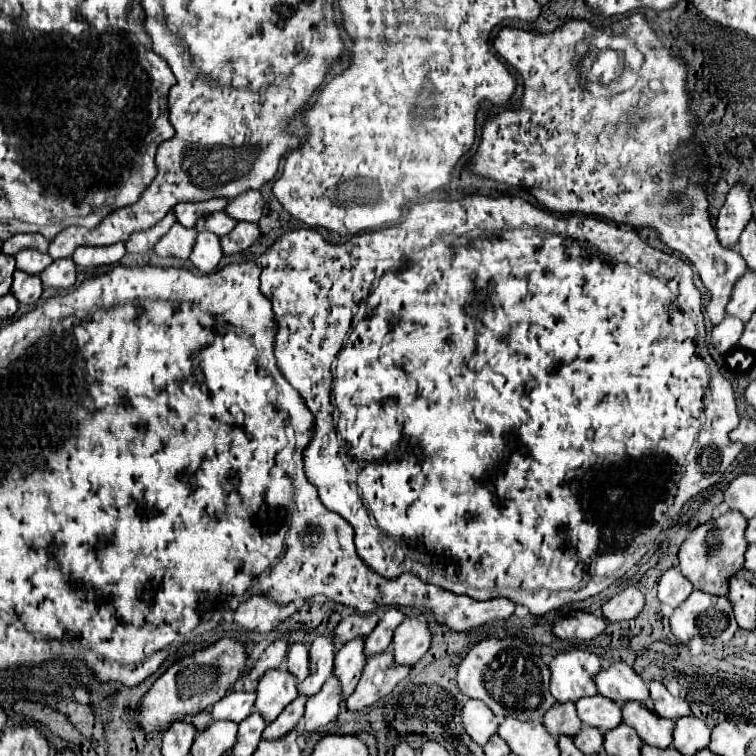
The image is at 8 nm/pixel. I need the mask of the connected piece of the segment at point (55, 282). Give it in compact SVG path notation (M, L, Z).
M67 257L67 259L59 259L51 263L39 277L43 281L43 287L69 289L77 281L77 269L75 269L75 263Z

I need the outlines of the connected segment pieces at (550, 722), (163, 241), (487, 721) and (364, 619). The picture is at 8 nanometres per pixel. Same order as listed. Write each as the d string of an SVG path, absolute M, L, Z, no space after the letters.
M557 703L555 707L551 707L545 717L543 717L543 725L547 727L547 731L553 737L559 735L577 735L577 731L581 731L581 719L577 717L577 709L575 703Z
M175 223L167 235L163 235L157 245L155 253L159 257L177 257L177 259L187 259L191 255L193 243L195 243L197 231L195 229L185 229L179 223Z
M469 699L463 707L463 723L465 731L471 735L471 739L479 745L485 745L491 735L497 733L499 719L485 707L485 703L477 699Z
M353 613L353 615L347 615L337 625L333 637L339 643L347 643L347 641L357 639L357 637L367 637L373 631L373 627L377 625L377 621L379 621L379 617L375 613L369 613L369 615L357 615L357 613Z

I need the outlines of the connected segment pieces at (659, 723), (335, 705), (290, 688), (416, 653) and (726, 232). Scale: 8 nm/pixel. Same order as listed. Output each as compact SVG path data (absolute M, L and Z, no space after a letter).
M629 701L623 705L623 721L633 727L645 745L667 749L673 741L673 719L661 719L643 703Z
M329 677L321 691L305 703L305 715L303 715L303 727L305 733L315 733L327 723L331 723L341 709L341 687L335 677Z
M273 669L267 671L267 675L259 681L257 699L253 707L267 723L271 723L295 697L297 697L295 677L285 669Z
M419 615L413 619L405 619L397 627L389 649L395 655L397 665L413 667L427 653L429 645L431 645L431 633L427 629L427 617Z
M737 183L729 191L727 201L717 217L715 227L717 227L717 239L721 241L721 245L725 245L727 249L735 249L741 231L749 223L749 217L751 217L751 203L749 203L747 189L745 185Z

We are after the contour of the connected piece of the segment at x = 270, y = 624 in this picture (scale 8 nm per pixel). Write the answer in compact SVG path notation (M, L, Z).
M253 595L249 601L239 605L239 609L235 611L233 619L235 619L237 625L241 625L247 631L269 633L293 613L295 613L295 605L293 603L281 607L281 605L273 603L269 597Z

